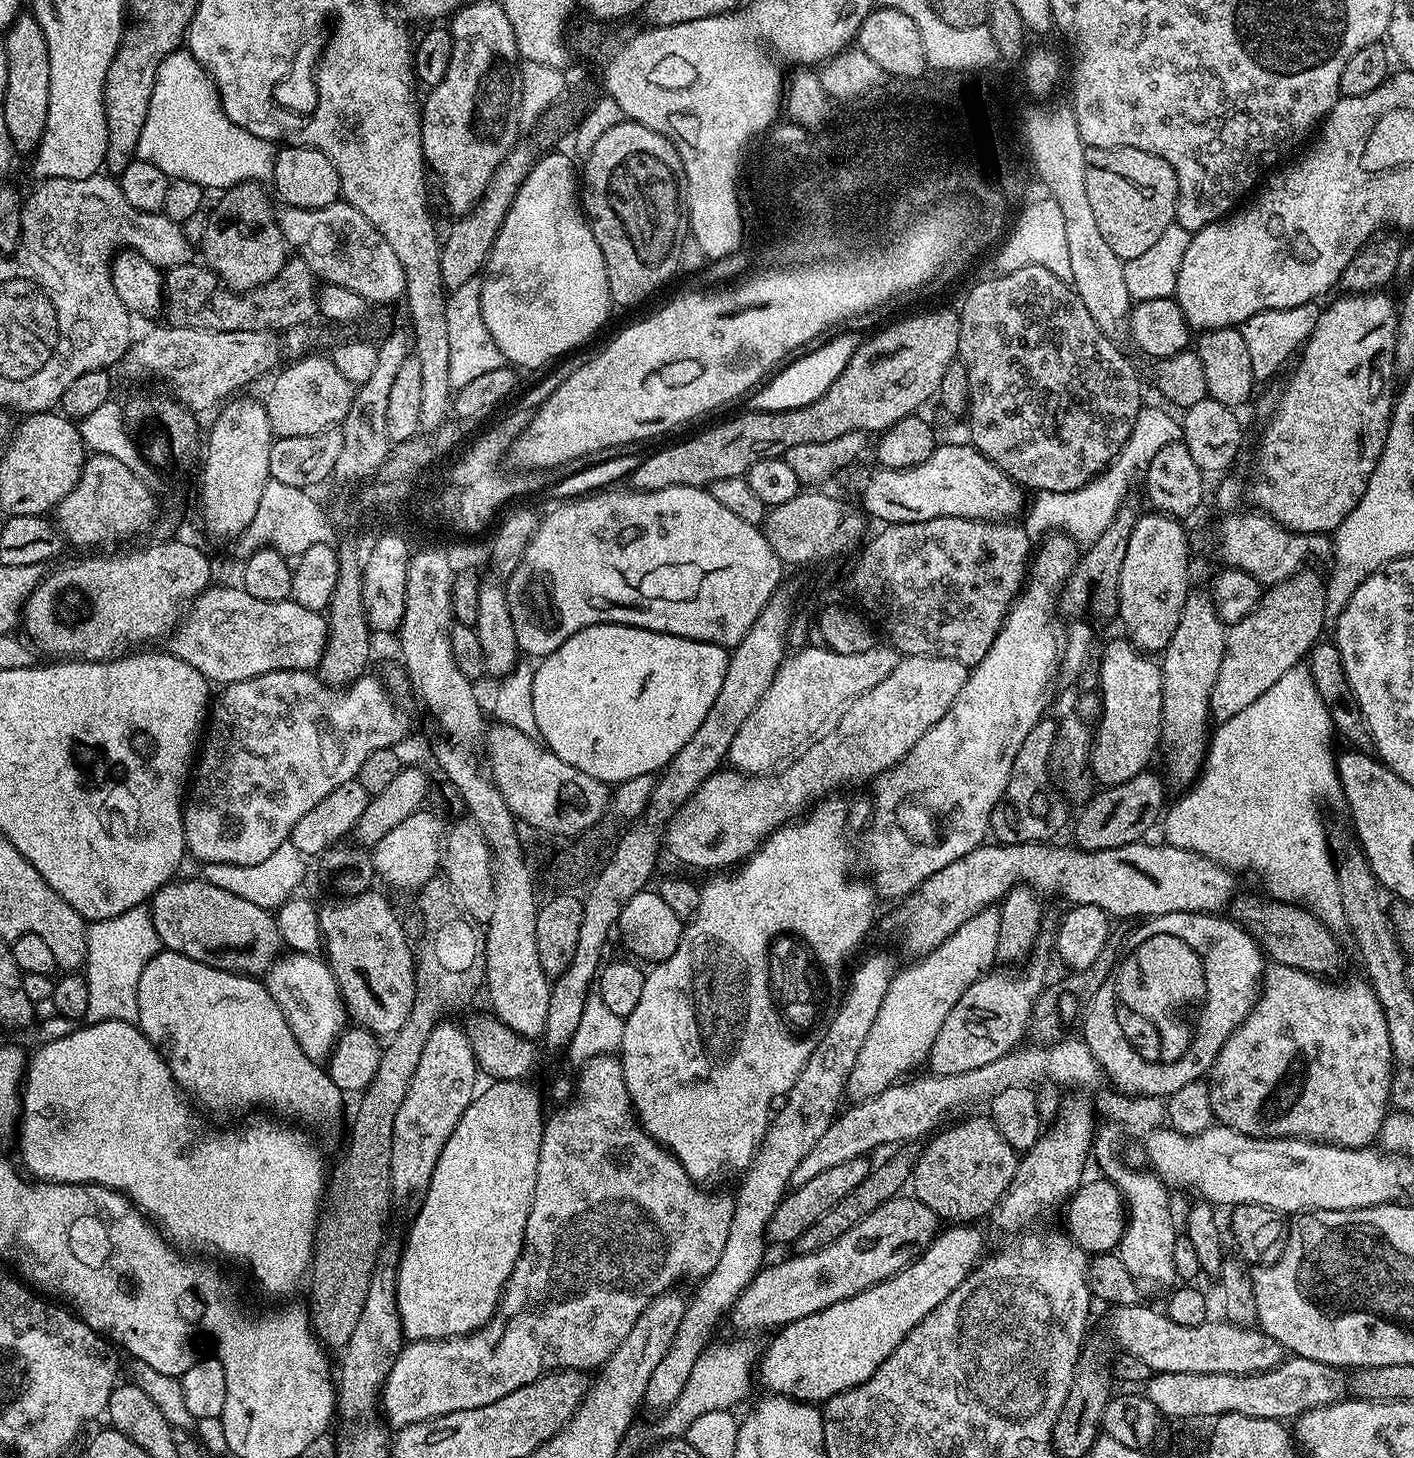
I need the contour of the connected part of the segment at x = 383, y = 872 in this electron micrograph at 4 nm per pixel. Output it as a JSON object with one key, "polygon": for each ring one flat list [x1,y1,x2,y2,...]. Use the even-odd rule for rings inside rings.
{"polygon":[[421,810,410,814,406,822,394,826,382,842,371,849,372,867,392,888,412,888,419,890,430,878,434,878,442,868,442,841,446,836,446,824,434,813]]}

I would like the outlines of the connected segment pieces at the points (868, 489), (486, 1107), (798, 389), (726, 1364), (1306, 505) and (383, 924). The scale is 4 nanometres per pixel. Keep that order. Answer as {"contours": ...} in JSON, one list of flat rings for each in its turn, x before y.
{"contours":[[[968,442,941,443,924,462,902,470,877,467,876,472,871,472,859,468,851,475,860,504,884,526,930,522,930,518,1008,522,1019,517,1026,504,1025,489]],[[522,1079,489,1083,489,1088,485,1092,483,1089,476,1099,470,1102,470,1106,466,1106,466,1114,458,1118,454,1134,450,1134,446,1146,442,1146,442,1154,438,1154,438,1166,434,1166,434,1174,430,1178,428,1188,422,1193,421,1200,424,1201,421,1202,420,1209,408,1228,408,1237,400,1248,400,1265,396,1268,396,1309,400,1315,400,1330,409,1341,448,1340,452,1336,469,1336,471,1332,477,1332,484,1327,496,1313,496,1307,500,1305,500,1293,503,1292,504,1284,510,1278,524,1245,526,1218,530,1218,530,1206,534,1202,534,1182,538,1182,538,1154,546,1123,546,1111,544,1112,544,1104,540,1101,540,1092,528,1083,532,1082]],[[844,332,802,358,791,359,764,385,749,395,745,401,747,404,744,404,745,409,750,412,789,412,792,409,801,409,802,406,817,401,830,388,834,379,838,378,838,374,846,368,846,362,850,360,854,350,863,341,863,334]],[[751,1339,728,1340,725,1344,713,1343,705,1348,704,1353,694,1362,694,1370,690,1370,690,1378,686,1378,686,1384,682,1394,663,1413,660,1420,660,1436,664,1438,676,1438,687,1433,690,1422,694,1422,702,1414,711,1414,713,1410,727,1412,735,1409,735,1404,743,1398,754,1384,754,1369,758,1364,758,1348,751,1344]],[[1383,291,1371,294,1344,294,1336,300,1320,317,1316,320,1316,325,1312,328,1312,333,1308,336,1308,341,1304,344,1304,357,1300,360,1300,365,1292,372,1292,377,1288,380,1288,385,1284,388,1284,393,1279,393,1278,403,1267,421,1264,428,1264,437,1260,440,1260,465,1256,468,1256,473,1252,476,1252,484,1247,485,1246,492,1257,509,1269,516,1271,520,1279,522,1283,528,1289,528,1292,532,1303,532,1305,534,1332,534,1336,528,1358,506,1366,486,1370,482,1370,474,1374,474,1376,463,1380,460,1380,455,1384,449,1384,443,1388,437,1388,426,1392,423,1392,410,1394,407,1394,388,1392,392,1392,376,1394,377,1394,338,1396,337,1396,313,1398,311,1397,301,1384,296]],[[376,891,332,898,329,904,321,903,318,909,322,952,338,982,351,1023,373,1032,377,1038,388,1038,410,1018,414,1006,416,961,413,945,412,948,408,945,391,902]]]}

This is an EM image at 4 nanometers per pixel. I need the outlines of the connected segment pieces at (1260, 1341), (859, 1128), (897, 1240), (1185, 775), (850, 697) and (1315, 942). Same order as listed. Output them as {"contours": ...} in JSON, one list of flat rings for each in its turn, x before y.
{"contours":[[[1143,1303,1118,1304,1108,1316,1111,1339,1121,1345,1123,1351,1146,1362,1153,1374,1238,1374,1249,1376,1265,1372,1278,1366,1286,1358,1284,1347,1270,1334,1261,1332,1259,1327,1240,1328,1223,1319,1213,1319,1202,1326,1178,1326,1163,1311,1155,1312,1144,1308]],[[1065,1038,1056,1044,1024,1047,1017,1046,994,1062,966,1073,945,1076,925,1074,917,1080,905,1079,882,1090,882,1094,848,1106,852,1108,845,1107,832,1121,826,1134,822,1134,822,1138,814,1142,814,1150,806,1154,806,1158,802,1158,798,1166,794,1166,791,1187,797,1188,802,1186,802,1182,810,1182,814,1174,822,1174,822,1170,830,1170,830,1166,838,1166,841,1162,848,1162,850,1158,868,1156,879,1144,899,1145,901,1142,912,1142,908,1140,916,1140,919,1136,927,1137,945,1123,943,1120,947,1116,952,1116,971,1104,980,1104,983,1100,984,1103,990,1102,995,1096,1002,1094,1002,1090,1036,1086,1041,1081,1056,1083,1064,1090,1088,1090,1084,1088,1096,1088,1100,1083,1105,1083,1104,1071,1100,1069,1100,1063,1094,1058,1094,1054,1090,1054,1090,1046,1086,1046,1083,1038]],[[901,1194,894,1197,892,1200,882,1202,882,1206,878,1206,878,1210,874,1210,870,1214,866,1214,866,1218,862,1218,862,1222,858,1222,858,1226,850,1226,850,1230,846,1230,846,1234,842,1234,842,1238,838,1238,838,1242,830,1242,830,1246,822,1246,822,1250,814,1250,813,1252,802,1252,792,1254,789,1260,780,1260,777,1264,769,1263,767,1266,760,1269,759,1274,748,1284,748,1288,743,1294,736,1299,736,1304,730,1313,730,1321,736,1328,741,1328,741,1333,752,1334,748,1332,756,1332,759,1328,772,1328,771,1330,779,1330,784,1325,794,1322,798,1318,806,1318,810,1314,818,1314,822,1310,826,1310,830,1306,834,1306,834,1302,842,1302,846,1298,854,1298,854,1294,858,1294,862,1290,866,1290,870,1286,874,1286,878,1282,882,1282,886,1278,890,1278,894,1273,903,1270,907,1264,911,1264,938,1234,938,1218,934,1214,934,1210,930,1210,930,1206,926,1206,920,1200,917,1200,912,1194]],[[1189,591,1182,618,1178,618,1178,630,1162,653,1162,722,1160,742,1164,768,1168,771,1169,785,1177,784,1180,790,1196,783,1210,743,1210,694,1222,666,1226,626,1220,620,1216,607,1207,591]],[[809,646,793,651,777,670,774,682,770,682,758,706,754,706,750,718,746,718,738,734,734,734,734,742,730,742,727,763,735,771,758,776,771,773,785,762,791,761,825,727,823,724,828,719,831,721,839,717,852,701,878,686,878,682,882,682,882,678,886,678,886,674,894,670,898,653,891,646,883,647,874,646,870,650,862,650,862,654,838,654,823,646]],[[1241,898,1232,902,1231,917,1255,937,1271,961,1302,969,1312,975,1331,976,1330,974,1337,972,1340,966,1340,948,1334,938,1335,933,1309,909,1303,905,1270,898]]]}

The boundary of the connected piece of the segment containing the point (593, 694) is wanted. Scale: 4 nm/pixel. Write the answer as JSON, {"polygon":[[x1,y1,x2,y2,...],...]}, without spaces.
{"polygon":[[591,624,588,628,578,630,573,636,568,636,558,645,549,656,535,665,532,674,532,709,534,718,538,722,540,740,546,745,548,751,558,754,562,762,570,762,582,774,590,774,590,778,598,778,603,784,615,786,626,782,630,778,650,776,659,773,690,742,694,730,702,726,702,718,710,714,710,708,714,706,714,698,718,698,718,690,722,690,722,678,726,678,728,669,729,649,717,644,698,642,681,636,671,636,665,632,651,632,645,628,635,628,629,624]]}

